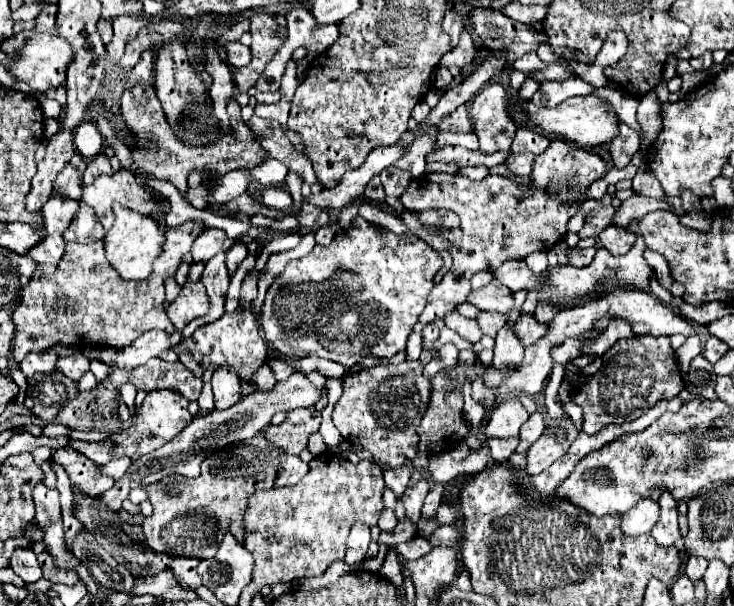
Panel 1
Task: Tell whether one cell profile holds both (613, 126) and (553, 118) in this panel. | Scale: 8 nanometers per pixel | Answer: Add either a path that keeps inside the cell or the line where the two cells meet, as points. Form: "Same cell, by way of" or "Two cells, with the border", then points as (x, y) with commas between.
Same cell, by way of (583, 124)

